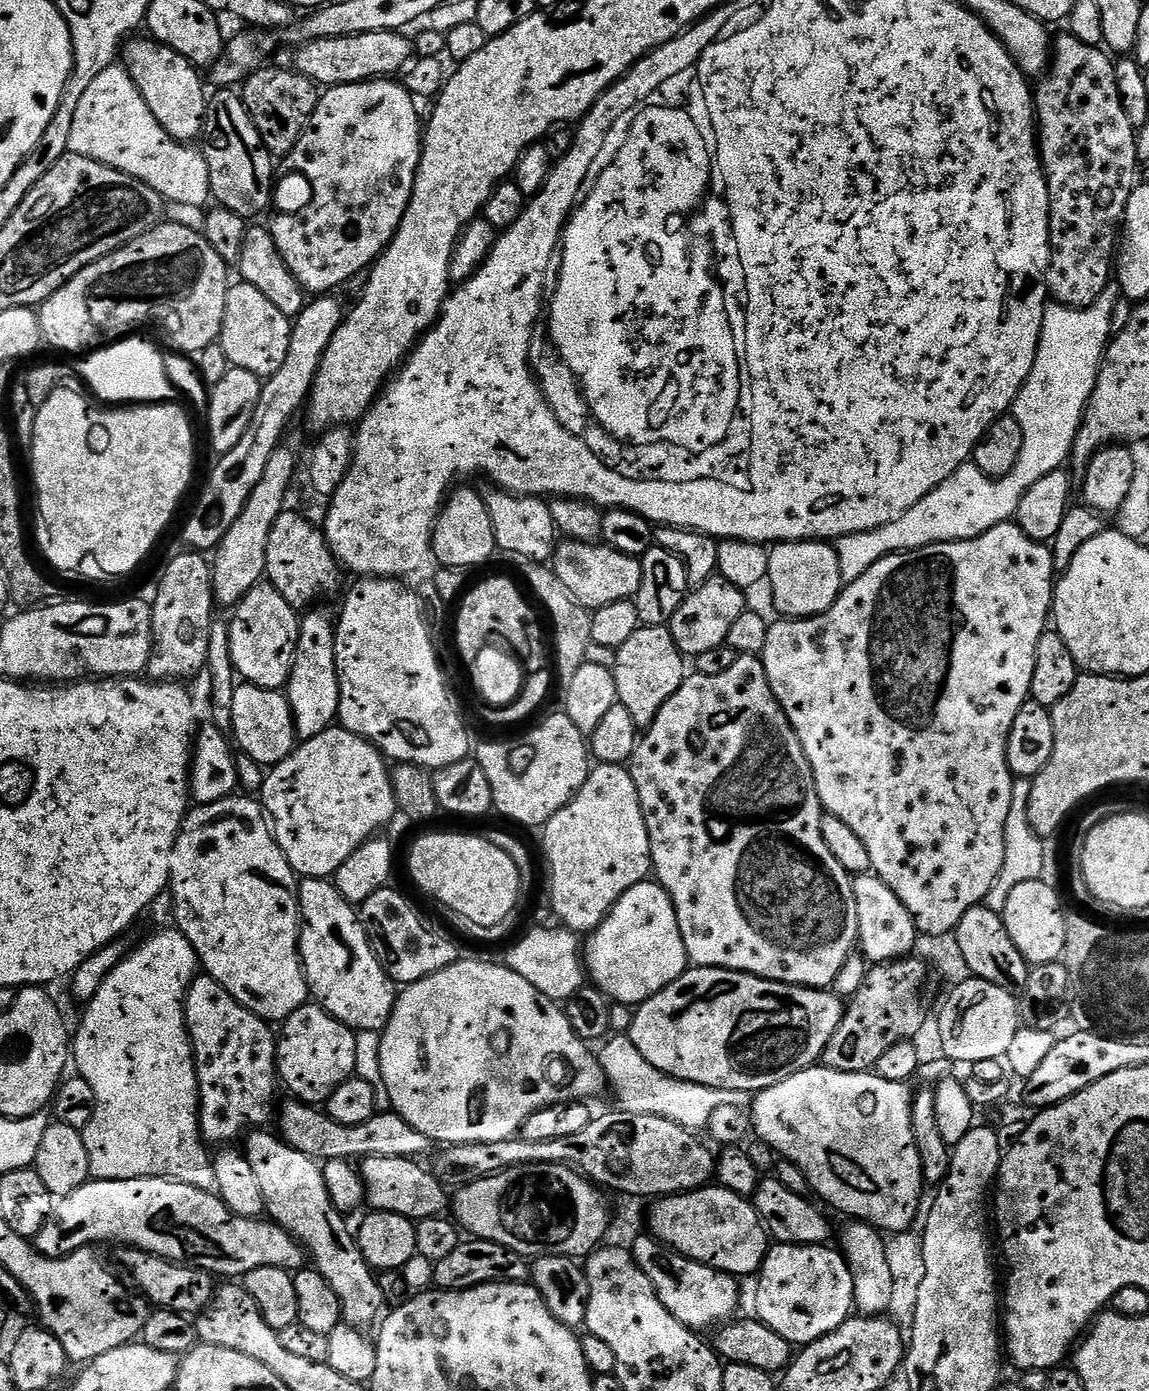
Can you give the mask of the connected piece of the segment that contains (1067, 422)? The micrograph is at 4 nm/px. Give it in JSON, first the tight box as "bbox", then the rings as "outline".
{"bbox":[834,282,1121,584],"outline":[[[1109,282],[1106,290],[1089,308],[1068,308],[1064,304],[1049,303],[1044,309],[1034,370],[1030,370],[1022,390],[1016,395],[1014,415],[1018,426],[1022,426],[1024,441],[1022,454],[1018,454],[1018,462],[1014,462],[1014,470],[1000,480],[990,480],[977,470],[975,463],[963,464],[957,472],[950,474],[950,478],[946,478],[946,482],[930,490],[918,506],[910,506],[902,518],[869,532],[839,537],[834,547],[841,563],[844,584],[866,574],[866,570],[884,556],[919,552],[932,544],[973,540],[994,526],[1009,523],[1030,486],[1051,472],[1061,471],[1069,463],[1074,438],[1094,394],[1104,350],[1112,336],[1111,312],[1121,296],[1117,285]]]}

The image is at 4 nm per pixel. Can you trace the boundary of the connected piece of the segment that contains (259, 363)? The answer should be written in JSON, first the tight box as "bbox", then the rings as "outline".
{"bbox":[219,282,293,378],"outline":[[[236,282],[229,287],[226,314],[222,322],[219,343],[233,368],[250,370],[250,374],[267,378],[278,374],[290,354],[293,321],[270,298],[264,297],[255,286]]]}

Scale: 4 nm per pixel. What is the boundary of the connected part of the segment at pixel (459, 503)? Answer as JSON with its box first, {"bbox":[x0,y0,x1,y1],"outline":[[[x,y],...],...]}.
{"bbox":[430,488,497,568],"outline":[[[458,488],[445,499],[440,515],[436,517],[430,552],[434,560],[436,556],[437,562],[448,568],[476,568],[492,555],[497,555],[494,526],[485,497],[479,496],[472,488]]]}

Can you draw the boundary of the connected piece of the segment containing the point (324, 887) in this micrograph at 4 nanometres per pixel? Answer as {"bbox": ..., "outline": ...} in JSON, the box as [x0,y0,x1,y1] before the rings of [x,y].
{"bbox":[298,879,398,1033],"outline":[[[301,879],[298,895],[300,962],[315,1003],[356,1032],[383,1033],[396,1008],[398,988],[376,956],[374,940],[365,921],[331,879]]]}

